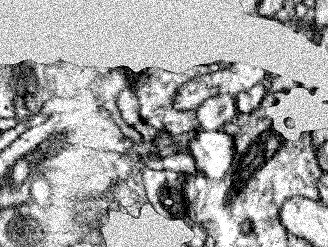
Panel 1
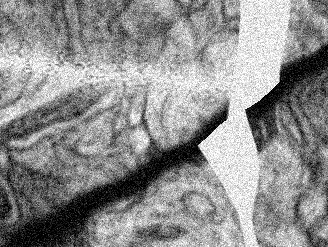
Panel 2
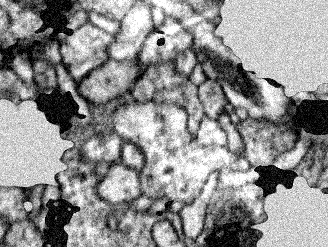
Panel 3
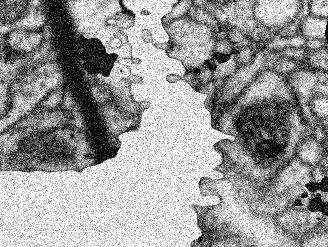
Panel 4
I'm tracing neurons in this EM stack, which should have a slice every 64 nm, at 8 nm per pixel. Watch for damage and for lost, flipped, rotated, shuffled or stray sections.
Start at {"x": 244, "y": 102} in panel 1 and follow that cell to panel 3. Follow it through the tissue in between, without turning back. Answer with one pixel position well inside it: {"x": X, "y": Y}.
{"x": 105, "y": 147}

